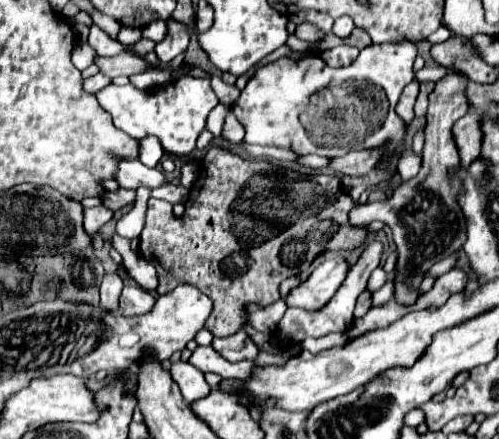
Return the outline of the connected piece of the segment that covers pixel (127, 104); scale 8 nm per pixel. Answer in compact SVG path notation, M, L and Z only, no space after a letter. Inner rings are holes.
M182 76L156 90L138 90L132 84L116 86L110 84L96 94L100 106L108 110L114 118L114 126L124 130L128 136L142 140L146 136L156 136L164 150L174 156L190 156L196 148L200 132L206 128L206 116L218 104L218 98L206 78Z

